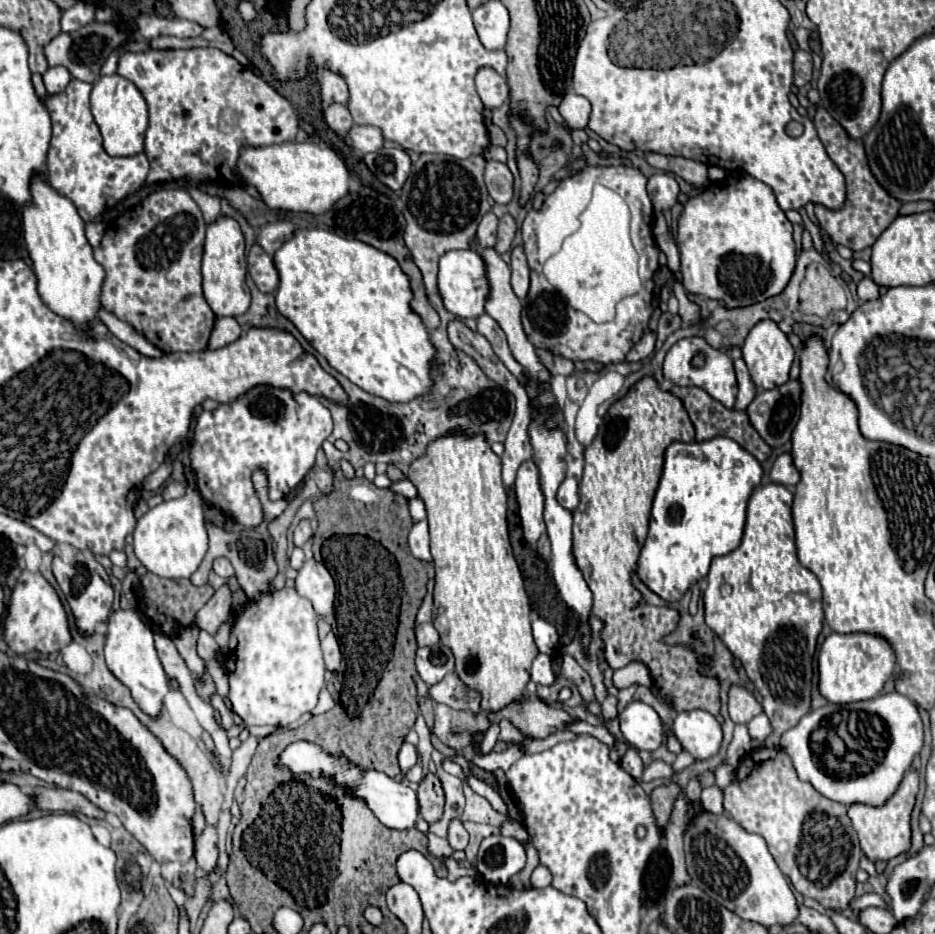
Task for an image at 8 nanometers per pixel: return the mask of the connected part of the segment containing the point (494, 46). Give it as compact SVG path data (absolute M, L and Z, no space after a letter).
M488 1L486 5L472 11L474 27L478 31L480 43L490 51L500 51L506 45L506 35L510 27L510 17L500 1Z

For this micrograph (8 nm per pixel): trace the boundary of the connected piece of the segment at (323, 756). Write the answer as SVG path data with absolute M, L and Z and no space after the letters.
M294 741L290 743L280 755L278 755L278 765L290 771L292 775L310 775L310 777L324 777L332 781L338 789L342 789L346 795L354 799L362 799L368 809L390 829L410 829L414 827L418 819L418 801L416 801L416 791L410 789L406 783L396 781L388 777L382 771L374 769L362 769L354 765L346 755L332 755L324 751L320 745L312 741Z

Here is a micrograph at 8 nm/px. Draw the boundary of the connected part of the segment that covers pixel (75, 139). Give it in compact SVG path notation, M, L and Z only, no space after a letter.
M72 79L64 91L48 95L44 101L52 119L48 183L54 191L74 203L84 221L92 221L96 215L136 193L144 186L150 169L144 153L134 157L110 157L102 149L102 137L90 113L90 91L90 83Z

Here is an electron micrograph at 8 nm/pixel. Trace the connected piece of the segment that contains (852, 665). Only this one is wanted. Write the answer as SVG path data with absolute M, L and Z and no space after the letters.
M832 633L824 639L818 655L820 693L830 703L852 703L874 699L882 693L884 683L892 677L896 665L894 647L880 635L872 633Z

